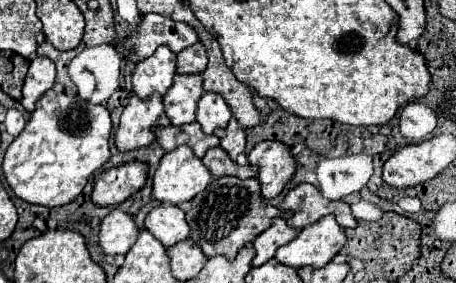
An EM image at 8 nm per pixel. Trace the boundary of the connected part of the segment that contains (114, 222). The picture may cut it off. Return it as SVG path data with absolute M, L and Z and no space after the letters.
M123 210L109 212L101 220L99 228L101 228L99 230L99 246L109 256L125 254L131 248L131 244L135 242L137 226L135 226L133 218L129 214L125 214Z

